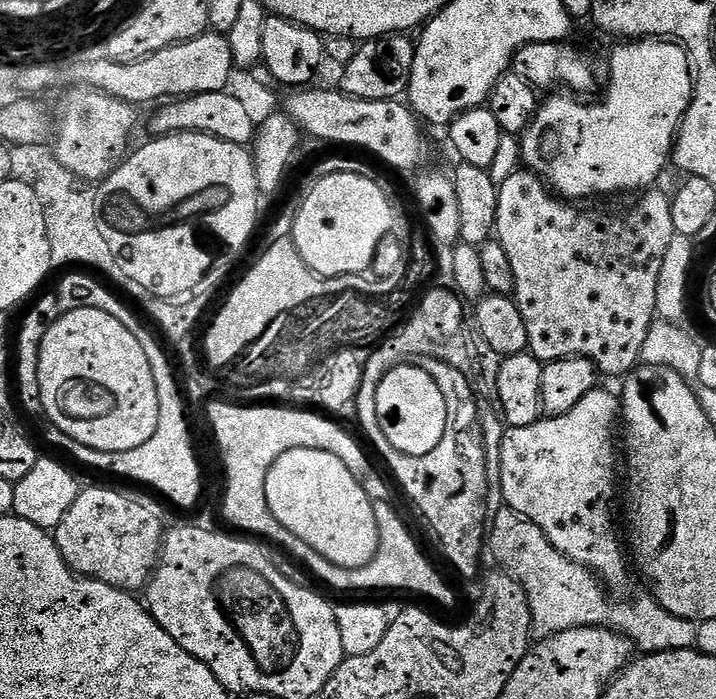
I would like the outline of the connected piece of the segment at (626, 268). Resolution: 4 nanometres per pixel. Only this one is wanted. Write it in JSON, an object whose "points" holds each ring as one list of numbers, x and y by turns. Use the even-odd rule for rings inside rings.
{"points":[[521,170,510,174,510,178,506,178,496,189,496,197,498,198,498,206,496,207,496,230,494,238,502,246,502,250,506,250,507,256,510,258,510,263,514,269,514,282,516,283,516,290,514,293,514,299,518,310,522,310,522,322,526,322,526,334,528,335,528,351,536,356,542,362,549,360,565,360,571,356,581,356,587,360,593,360,596,363,597,373,603,374,604,372,608,376,620,376,619,378,627,377,628,373,633,371,641,363,640,355,642,354,642,342,646,342,646,334,650,330,650,326,657,319,656,314,656,299,658,298,658,274,662,274,662,262,666,258,666,250,670,250,670,242,676,239,677,234,674,230,674,218,670,218,670,206,672,205,669,193,656,192,657,190,648,190,643,194,637,195,629,208,616,208,613,212,607,212,604,208,584,208,588,206,577,206,575,203,569,202,567,199,561,198,559,195,553,194,550,191,548,184,545,183,535,172,529,170]]}

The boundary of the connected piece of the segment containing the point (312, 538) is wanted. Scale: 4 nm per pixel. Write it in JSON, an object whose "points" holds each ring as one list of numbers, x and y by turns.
{"points":[[299,448,282,454,282,458,278,458,274,466,270,466,270,474,266,478,266,502,274,518,278,518,278,522,286,526,286,530,302,538,306,546,322,554,322,558,343,568,361,568,371,562,378,546,378,508,377,505,372,505,372,500,364,488,367,487,357,480,343,462,334,458,334,454,326,450]]}

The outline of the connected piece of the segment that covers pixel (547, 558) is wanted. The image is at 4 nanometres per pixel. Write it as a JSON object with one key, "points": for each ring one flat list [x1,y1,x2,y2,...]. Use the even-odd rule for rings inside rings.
{"points":[[504,506,496,516,491,517,490,535,487,537,486,544,489,549,492,547,492,556,500,563,497,565,504,570,510,569,510,575,524,588,532,611,532,635,537,641,550,638,553,626,560,630,571,626,574,628,609,628,620,632,644,654,696,647,697,621,678,618,678,614,670,614,670,610,663,608,655,598,648,594,645,594,641,600,634,601,633,604,628,600,611,600,608,597,609,589,592,569,575,564,573,560,566,558,566,554,557,552,556,547,550,542,550,538,546,538,544,531,538,526,534,526,534,522,519,516,513,508]]}

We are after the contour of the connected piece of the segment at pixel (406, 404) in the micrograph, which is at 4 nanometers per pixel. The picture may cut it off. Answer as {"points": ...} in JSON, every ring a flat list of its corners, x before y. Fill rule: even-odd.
{"points":[[401,362,389,368,385,376,379,377,377,416,380,430,389,439,390,446,408,456,422,456,434,450,434,446,442,442,444,432,448,428,446,398,442,398,442,392,438,390,434,378,425,369,412,362]]}

